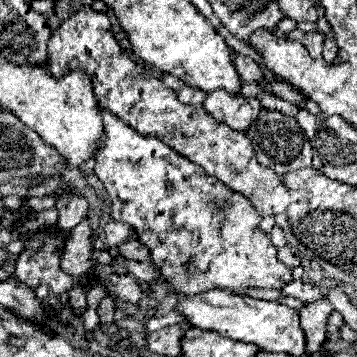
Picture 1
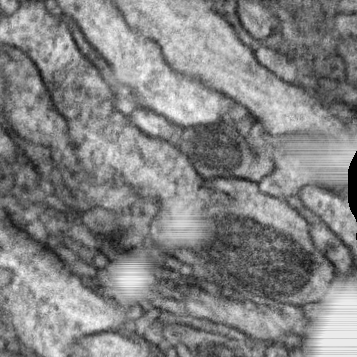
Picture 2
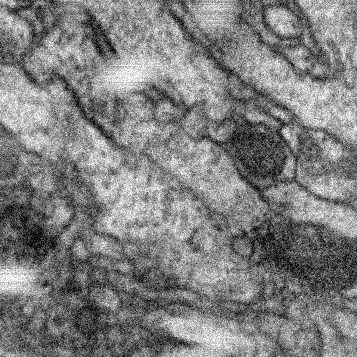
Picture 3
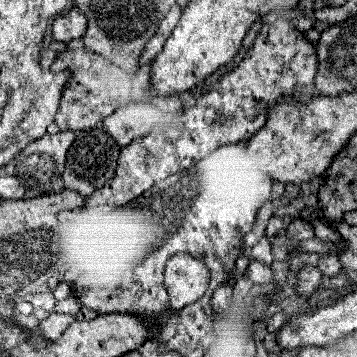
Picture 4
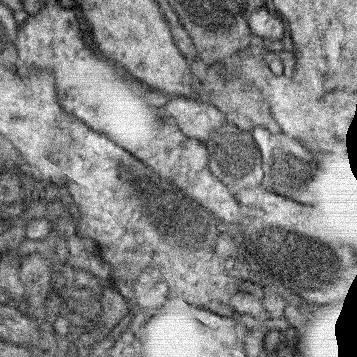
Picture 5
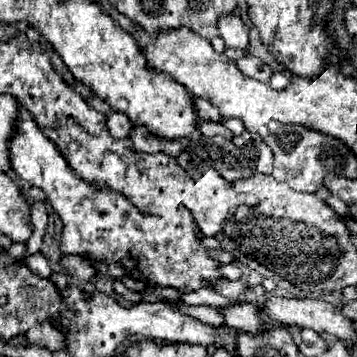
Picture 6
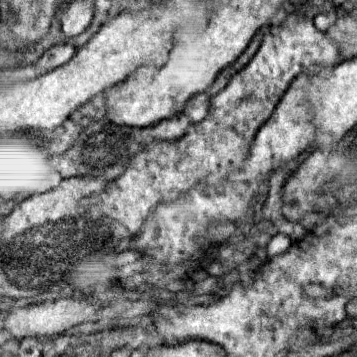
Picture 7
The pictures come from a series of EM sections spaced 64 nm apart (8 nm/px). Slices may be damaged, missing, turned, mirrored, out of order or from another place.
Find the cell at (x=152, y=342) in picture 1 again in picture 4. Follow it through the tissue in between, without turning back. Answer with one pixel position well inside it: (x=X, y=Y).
(x=204, y=211)

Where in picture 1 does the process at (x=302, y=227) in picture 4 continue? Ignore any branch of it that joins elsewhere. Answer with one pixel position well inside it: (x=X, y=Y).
(x=73, y=210)

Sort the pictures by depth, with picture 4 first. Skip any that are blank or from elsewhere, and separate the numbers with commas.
4, 5, 1, 3, 6, 7, 2

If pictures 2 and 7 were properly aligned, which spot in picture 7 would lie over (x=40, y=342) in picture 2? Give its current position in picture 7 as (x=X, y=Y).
(x=267, y=355)

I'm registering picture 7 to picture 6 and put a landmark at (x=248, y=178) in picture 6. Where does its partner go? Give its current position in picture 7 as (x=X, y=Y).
(x=85, y=182)

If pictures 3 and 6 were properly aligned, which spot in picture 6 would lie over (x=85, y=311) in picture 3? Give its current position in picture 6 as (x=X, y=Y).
(x=66, y=313)

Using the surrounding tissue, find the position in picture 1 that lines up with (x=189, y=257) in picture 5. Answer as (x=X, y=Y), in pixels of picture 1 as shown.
(x=245, y=248)

